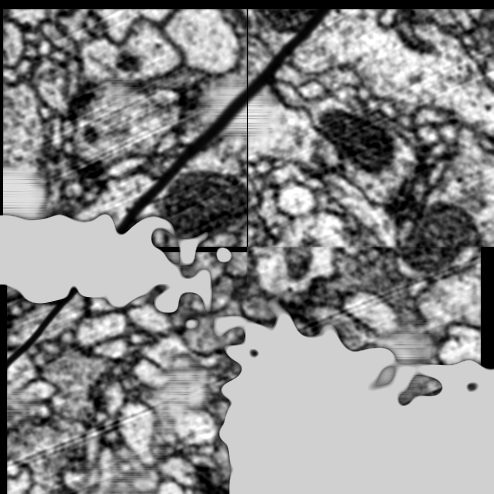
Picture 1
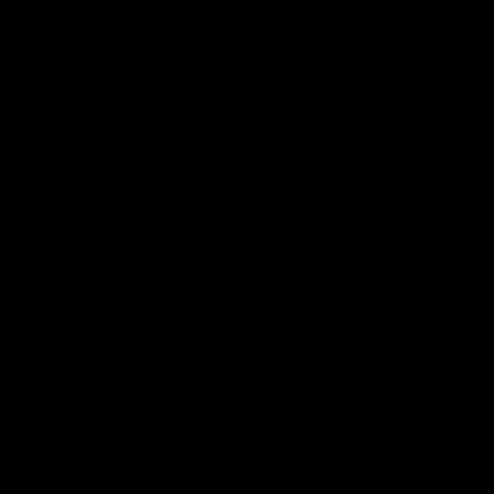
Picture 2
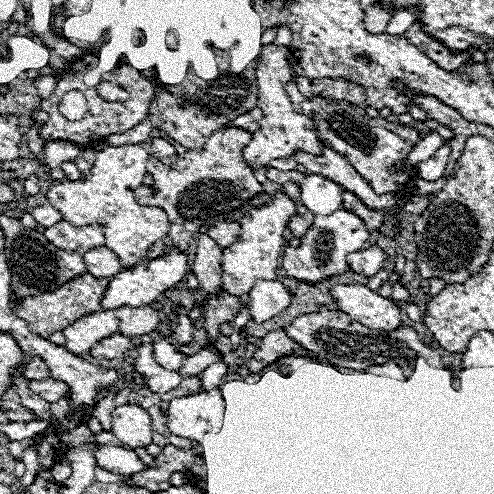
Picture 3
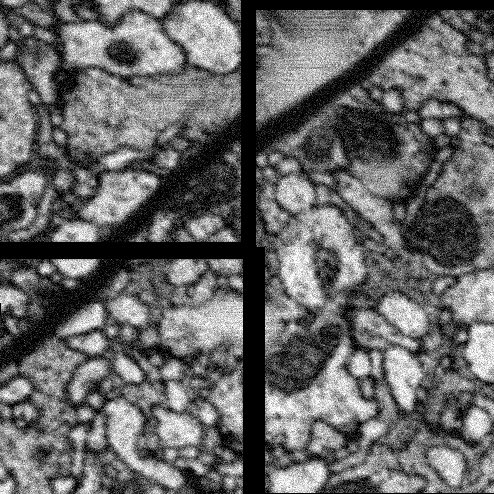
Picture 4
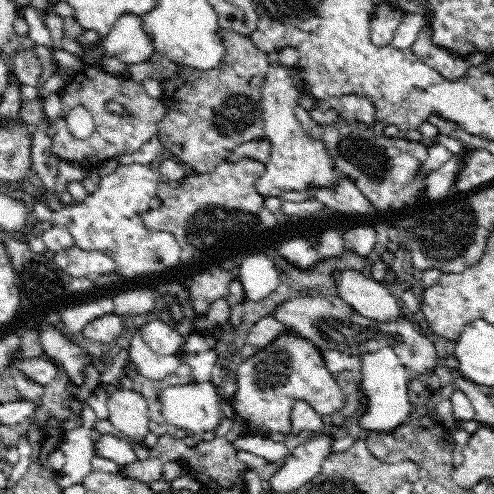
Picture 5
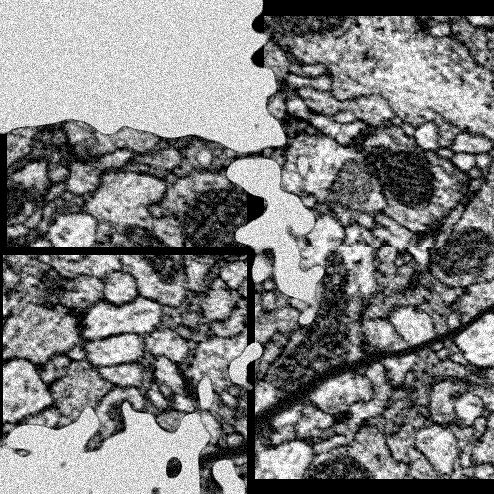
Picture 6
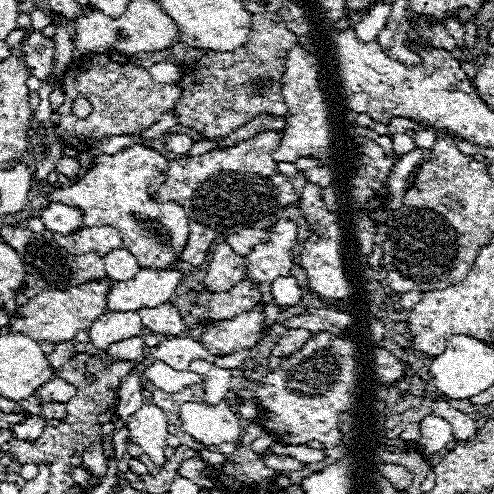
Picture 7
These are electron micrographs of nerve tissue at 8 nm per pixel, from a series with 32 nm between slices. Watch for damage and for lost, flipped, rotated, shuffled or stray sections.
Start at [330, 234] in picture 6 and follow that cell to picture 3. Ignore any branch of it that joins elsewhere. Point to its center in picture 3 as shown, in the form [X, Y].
[322, 196]

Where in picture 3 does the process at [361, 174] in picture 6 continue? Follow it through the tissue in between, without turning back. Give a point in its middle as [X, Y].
[283, 131]

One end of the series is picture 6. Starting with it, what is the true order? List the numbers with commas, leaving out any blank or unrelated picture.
6, 4, 1, 7, 5, 3

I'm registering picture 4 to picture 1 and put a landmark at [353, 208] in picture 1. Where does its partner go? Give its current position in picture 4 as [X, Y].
[354, 200]

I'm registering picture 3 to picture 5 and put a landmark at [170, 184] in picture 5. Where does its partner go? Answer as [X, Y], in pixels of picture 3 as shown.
[161, 160]

